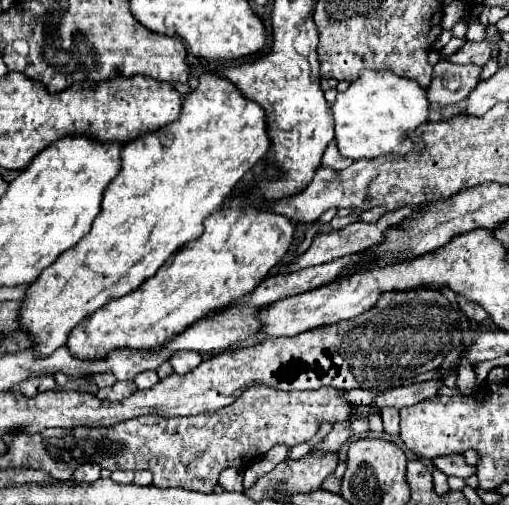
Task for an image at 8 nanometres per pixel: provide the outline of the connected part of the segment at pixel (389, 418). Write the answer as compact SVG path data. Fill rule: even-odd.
M382 409L380 411L382 413L382 421L384 421L384 431L388 433L388 435L398 435L400 431L398 431L398 411L394 411L394 409Z

